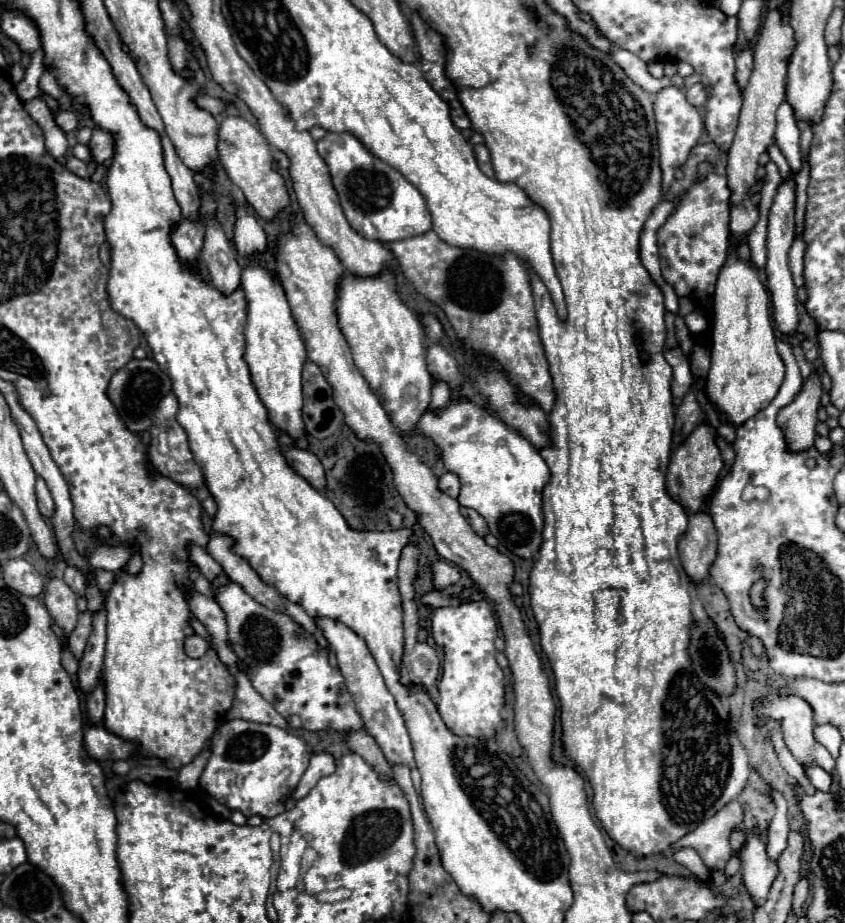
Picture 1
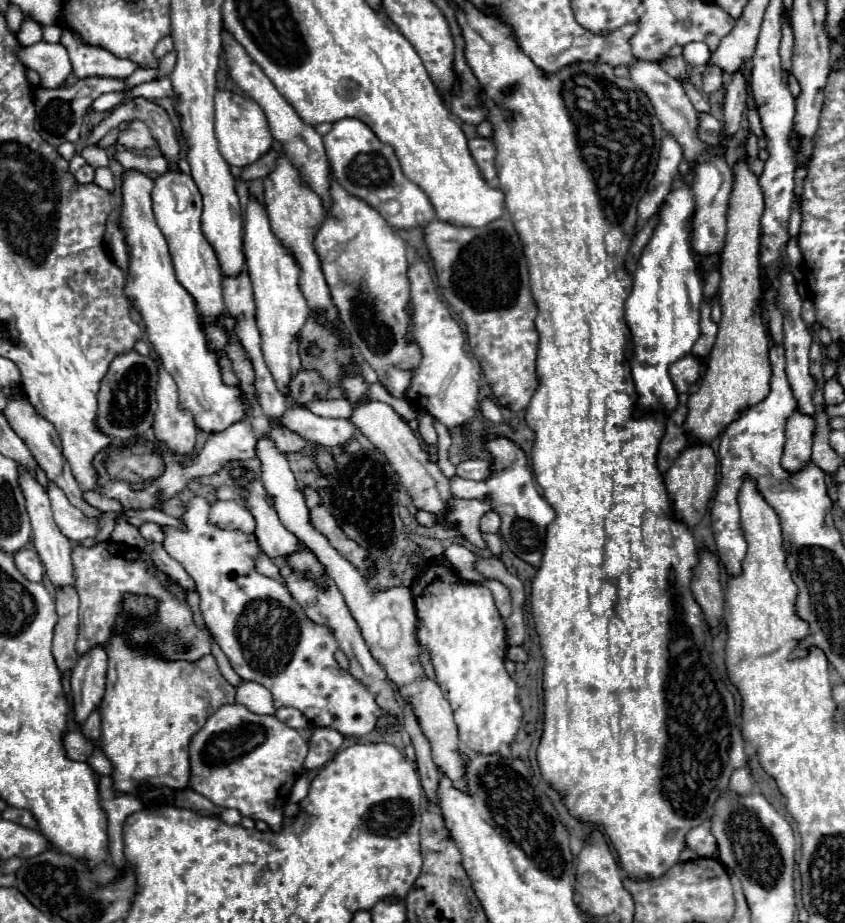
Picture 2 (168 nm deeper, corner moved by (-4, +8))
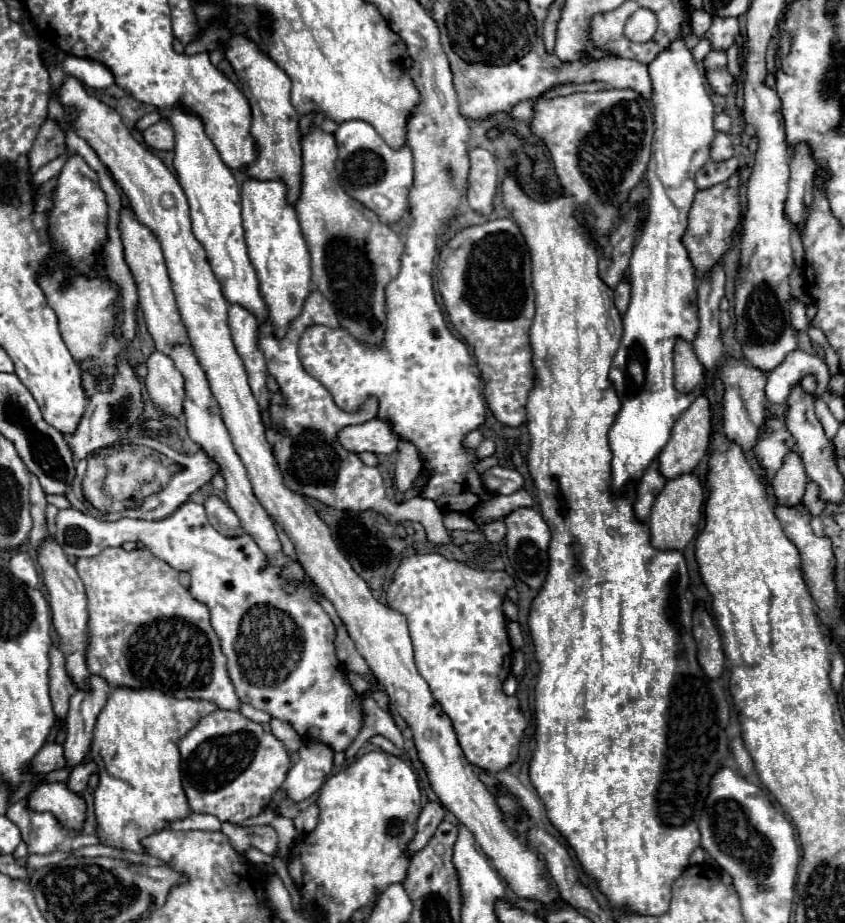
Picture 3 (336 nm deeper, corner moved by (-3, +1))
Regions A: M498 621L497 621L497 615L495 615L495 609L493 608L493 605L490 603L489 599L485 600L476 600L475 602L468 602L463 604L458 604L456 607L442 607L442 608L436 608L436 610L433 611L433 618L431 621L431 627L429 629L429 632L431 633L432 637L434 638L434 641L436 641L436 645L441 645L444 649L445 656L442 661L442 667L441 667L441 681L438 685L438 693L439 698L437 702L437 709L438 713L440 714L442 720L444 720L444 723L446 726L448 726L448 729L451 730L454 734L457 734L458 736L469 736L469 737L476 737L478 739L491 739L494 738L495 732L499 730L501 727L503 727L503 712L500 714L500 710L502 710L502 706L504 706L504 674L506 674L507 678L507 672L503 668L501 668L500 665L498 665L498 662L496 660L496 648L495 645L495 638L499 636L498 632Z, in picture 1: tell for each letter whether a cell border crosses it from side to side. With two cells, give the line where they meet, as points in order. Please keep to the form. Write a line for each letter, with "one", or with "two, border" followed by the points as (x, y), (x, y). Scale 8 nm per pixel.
A: one

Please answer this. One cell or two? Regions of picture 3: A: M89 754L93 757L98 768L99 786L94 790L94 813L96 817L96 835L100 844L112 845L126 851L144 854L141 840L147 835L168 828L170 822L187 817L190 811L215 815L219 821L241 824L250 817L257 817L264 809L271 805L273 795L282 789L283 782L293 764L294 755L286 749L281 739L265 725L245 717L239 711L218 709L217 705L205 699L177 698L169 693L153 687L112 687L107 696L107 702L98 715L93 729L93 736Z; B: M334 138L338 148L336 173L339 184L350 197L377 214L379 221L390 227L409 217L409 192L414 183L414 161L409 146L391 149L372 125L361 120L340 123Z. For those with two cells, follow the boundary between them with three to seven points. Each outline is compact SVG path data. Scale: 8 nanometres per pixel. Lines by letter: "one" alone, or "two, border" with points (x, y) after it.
A: two, border (217, 709), (209, 712), (178, 743), (181, 757), (181, 786), (192, 810)
B: one

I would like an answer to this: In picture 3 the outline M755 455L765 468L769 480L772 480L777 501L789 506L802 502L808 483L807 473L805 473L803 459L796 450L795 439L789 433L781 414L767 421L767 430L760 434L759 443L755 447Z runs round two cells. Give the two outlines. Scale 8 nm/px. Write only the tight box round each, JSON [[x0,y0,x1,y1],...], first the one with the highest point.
[[755,414,796,480],[772,450,807,505]]

